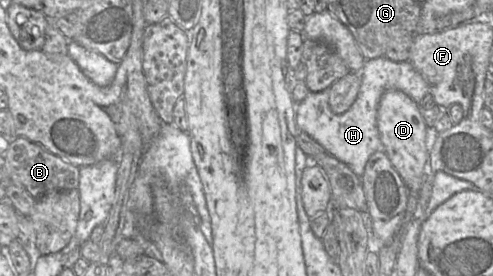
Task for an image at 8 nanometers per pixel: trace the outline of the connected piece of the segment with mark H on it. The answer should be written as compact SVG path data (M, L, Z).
M382 56L366 60L360 73L362 81L359 93L345 113L337 115L330 109L329 88L319 92L309 91L305 99L296 104L295 122L299 130L322 145L326 152L347 164L357 176L362 177L369 157L383 150L377 127L377 111L383 94L389 90L400 90L419 104L429 90L422 75L409 61L395 62Z

